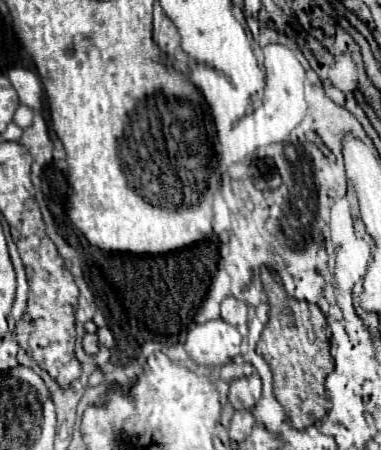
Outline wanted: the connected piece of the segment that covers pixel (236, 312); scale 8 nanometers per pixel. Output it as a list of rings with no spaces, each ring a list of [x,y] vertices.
[[[234,296],[224,298],[222,302],[222,320],[232,326],[244,326],[248,322],[248,304],[236,300]]]

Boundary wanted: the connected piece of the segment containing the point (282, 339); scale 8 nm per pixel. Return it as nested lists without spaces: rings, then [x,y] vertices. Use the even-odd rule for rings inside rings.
[[[266,266],[260,272],[264,290],[268,294],[269,316],[256,345],[256,352],[262,354],[272,368],[276,386],[274,396],[286,410],[288,424],[304,430],[318,424],[328,410],[324,408],[324,380],[334,370],[334,358],[328,352],[328,328],[312,326],[308,306],[300,306],[296,300],[292,300],[290,306],[284,286],[272,276],[272,272]]]

